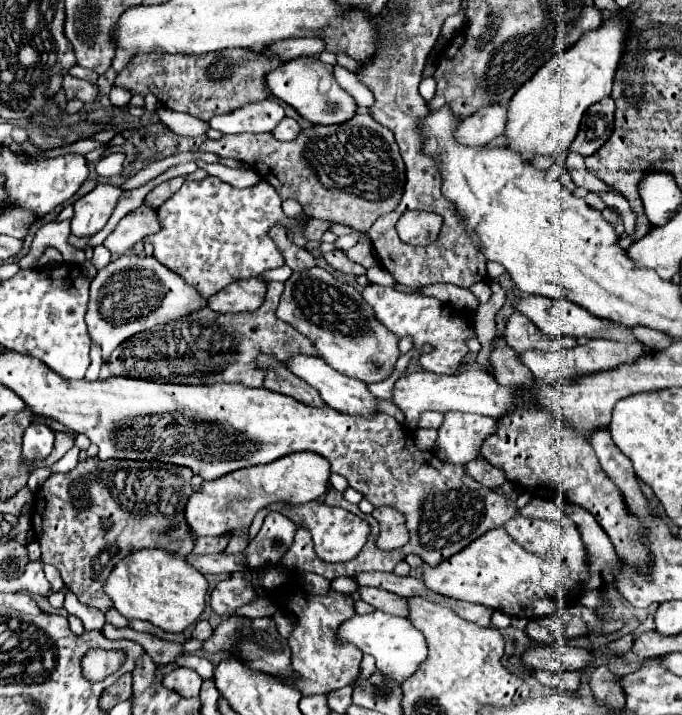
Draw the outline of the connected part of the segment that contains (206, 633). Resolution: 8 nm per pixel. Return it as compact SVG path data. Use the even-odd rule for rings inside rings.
M198 621L196 627L192 629L192 639L200 639L200 641L206 641L210 635L212 635L212 625L208 621Z

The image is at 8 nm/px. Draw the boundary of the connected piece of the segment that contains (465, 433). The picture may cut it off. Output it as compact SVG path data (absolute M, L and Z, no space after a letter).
M450 411L444 415L444 425L438 429L436 455L448 463L468 463L480 457L482 443L498 429L492 417Z

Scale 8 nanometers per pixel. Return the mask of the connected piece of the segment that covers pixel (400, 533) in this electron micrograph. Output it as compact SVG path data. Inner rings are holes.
M378 507L378 509L374 509L372 515L380 523L380 535L378 535L378 541L376 541L378 549L392 551L392 549L398 549L398 547L406 545L410 535L406 531L404 517L396 509Z

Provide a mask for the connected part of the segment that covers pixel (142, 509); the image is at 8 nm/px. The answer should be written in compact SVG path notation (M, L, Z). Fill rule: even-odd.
M88 457L70 473L52 473L36 491L32 503L32 529L42 547L42 561L60 571L64 585L70 587L80 603L106 613L114 607L114 603L110 603L110 597L104 593L104 583L116 563L120 563L126 555L138 549L166 549L168 553L176 553L180 557L190 555L194 537L184 519L184 507L192 495L190 477L192 471L186 467L182 469L150 461L100 461L98 457Z

